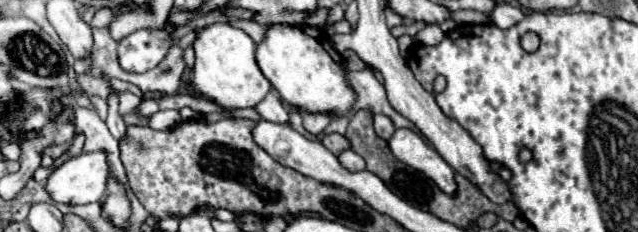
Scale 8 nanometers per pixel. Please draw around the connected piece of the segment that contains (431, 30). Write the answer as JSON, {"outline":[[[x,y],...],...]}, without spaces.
{"outline":[[[427,24],[423,30],[419,30],[417,34],[415,34],[415,42],[419,42],[419,44],[429,44],[429,46],[435,46],[435,44],[439,44],[441,40],[443,40],[443,30],[439,28],[439,24]]]}

